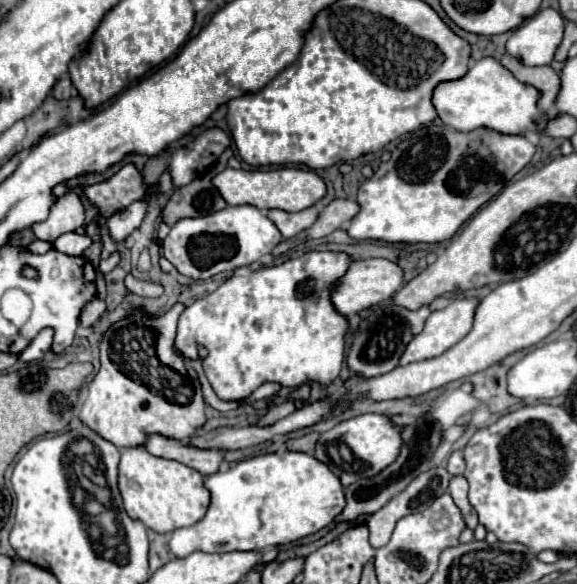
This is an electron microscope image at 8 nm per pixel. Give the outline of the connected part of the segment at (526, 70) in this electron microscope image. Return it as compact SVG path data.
M505 54L501 58L501 64L519 80L525 84L535 86L541 96L539 96L539 110L541 112L551 112L553 110L553 102L555 96L559 92L559 74L551 68L551 66L523 66L519 60L515 60L513 56Z

